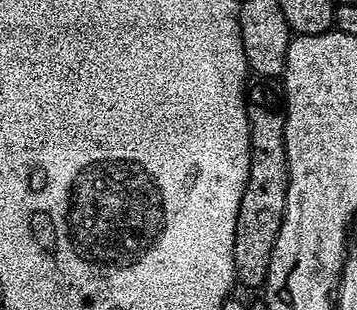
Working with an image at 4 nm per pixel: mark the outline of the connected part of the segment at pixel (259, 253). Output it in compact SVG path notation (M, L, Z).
M262 75L250 78L245 84L245 112L249 122L251 165L243 201L239 201L239 217L235 221L236 282L245 287L264 288L267 269L271 265L271 249L283 225L289 184L289 158L285 152L285 104L277 79Z

